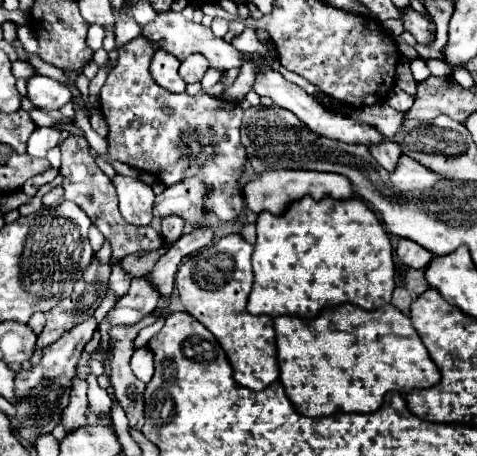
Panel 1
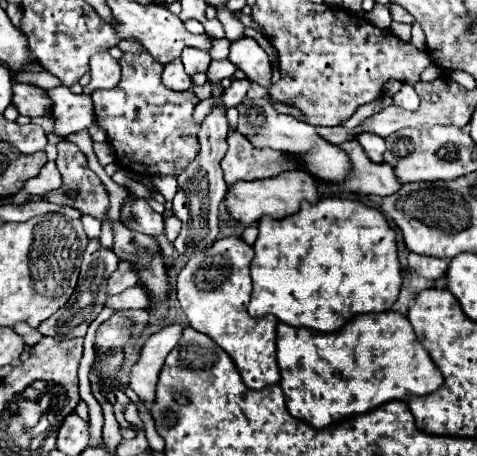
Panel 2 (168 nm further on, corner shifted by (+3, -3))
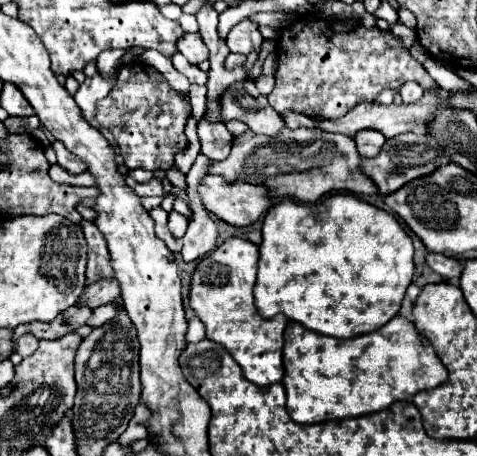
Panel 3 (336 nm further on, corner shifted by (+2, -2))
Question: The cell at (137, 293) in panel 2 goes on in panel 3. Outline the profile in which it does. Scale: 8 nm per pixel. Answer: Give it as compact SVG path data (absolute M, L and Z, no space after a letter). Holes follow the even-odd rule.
M112 302L112 304L106 304L106 306L102 306L102 308L96 308L96 310L92 312L92 316L86 320L86 324L92 326L92 328L98 328L98 326L110 322L110 320L116 316L116 312L118 312L118 306L116 306L116 304L118 304L118 302Z

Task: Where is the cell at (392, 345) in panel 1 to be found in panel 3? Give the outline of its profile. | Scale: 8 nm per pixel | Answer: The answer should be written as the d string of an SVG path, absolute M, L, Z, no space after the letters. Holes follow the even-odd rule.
M394 316L388 324L372 334L362 334L356 338L340 340L310 332L298 322L290 322L284 330L284 388L286 388L286 408L290 418L298 424L316 424L326 420L340 418L358 418L366 414L380 412L396 400L408 400L416 392L436 388L448 380L448 370L436 356L430 342L416 330L416 326L402 318Z

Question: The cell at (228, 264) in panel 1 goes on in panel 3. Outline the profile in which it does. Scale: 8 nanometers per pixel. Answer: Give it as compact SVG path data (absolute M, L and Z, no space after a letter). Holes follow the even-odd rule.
M228 238L212 254L198 262L192 274L190 306L206 326L206 336L226 346L232 358L240 364L244 378L256 386L270 386L282 382L282 332L288 324L284 314L274 318L262 318L254 306L252 288L256 282L258 246L244 238Z

